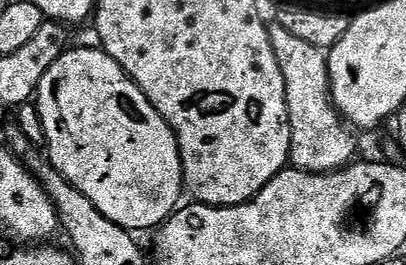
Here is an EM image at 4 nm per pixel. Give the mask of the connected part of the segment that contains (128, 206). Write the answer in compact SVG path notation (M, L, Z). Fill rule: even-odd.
M79 48L65 50L62 56L58 56L58 60L54 60L54 64L50 64L50 72L46 72L46 76L42 76L40 86L36 89L34 95L35 106L35 113L42 120L42 137L44 137L45 144L48 145L48 150L46 149L48 161L68 183L74 188L78 188L78 192L82 192L82 196L86 196L86 200L90 200L94 204L94 208L98 208L98 212L102 212L102 216L106 216L106 220L118 224L129 232L137 232L136 230L152 232L163 226L164 221L171 214L176 213L182 202L180 193L183 195L186 190L184 169L182 168L176 133L172 131L170 124L154 108L154 104L150 104L150 100L146 100L146 96L138 88L138 84L132 82L127 72L105 50L82 50Z

